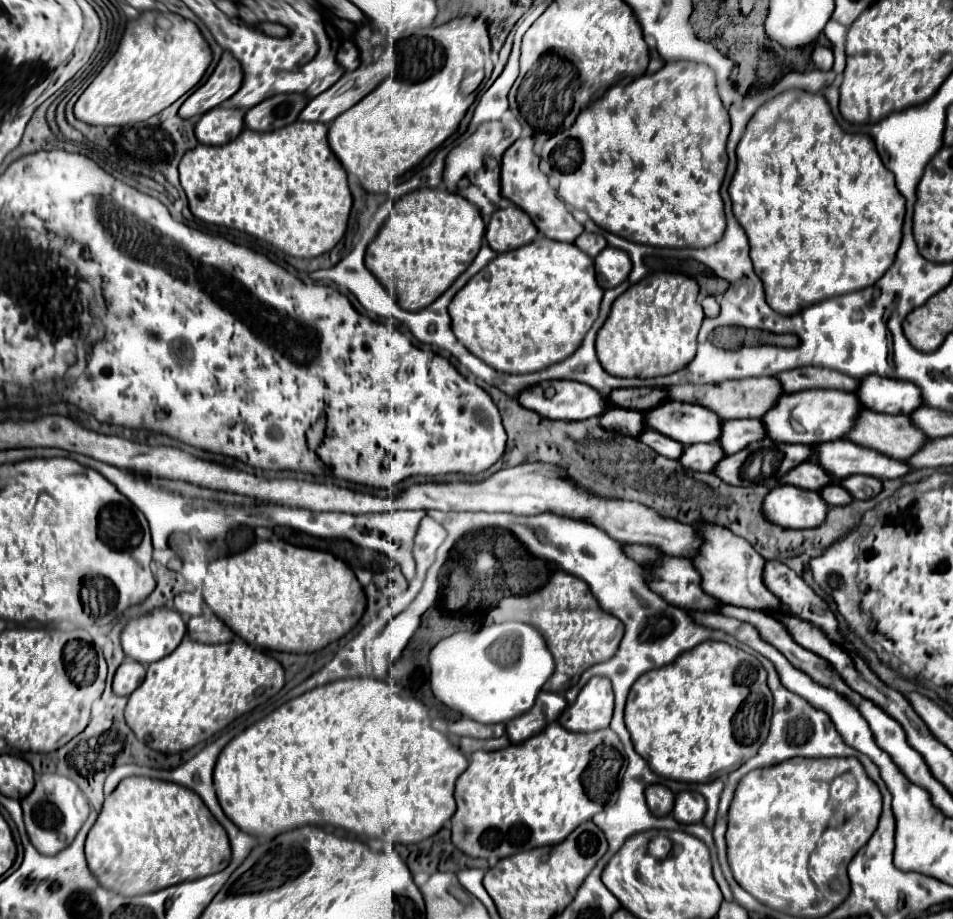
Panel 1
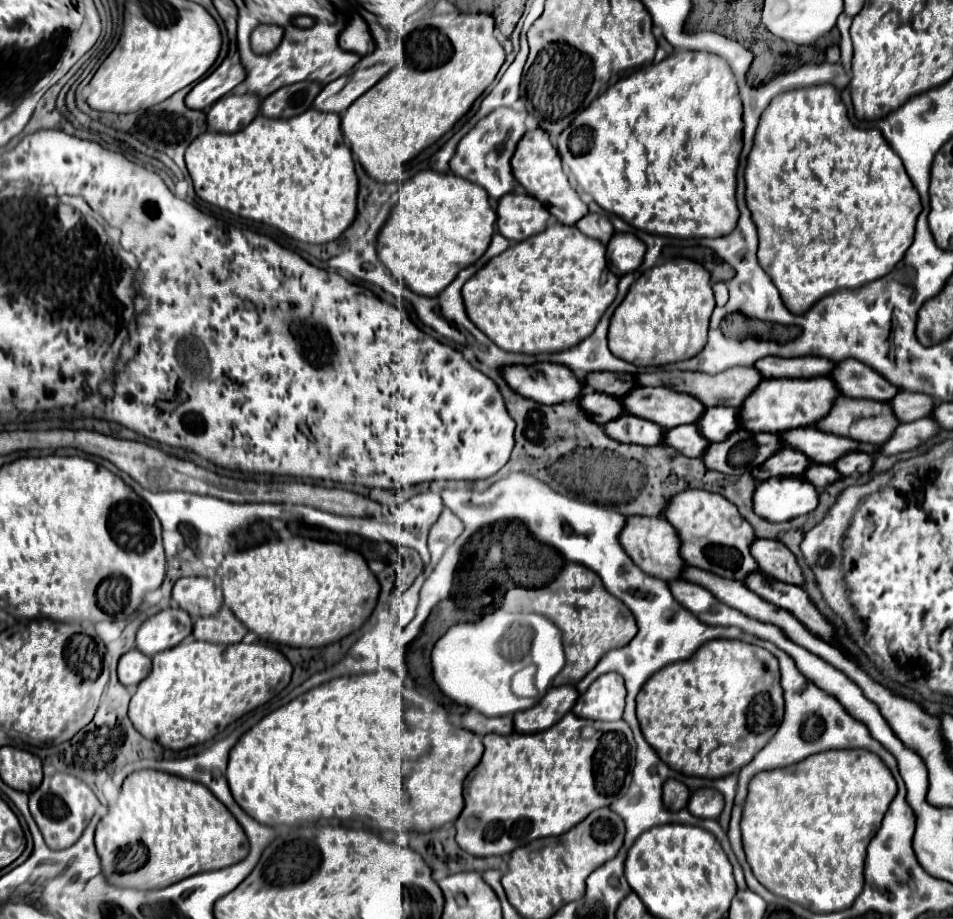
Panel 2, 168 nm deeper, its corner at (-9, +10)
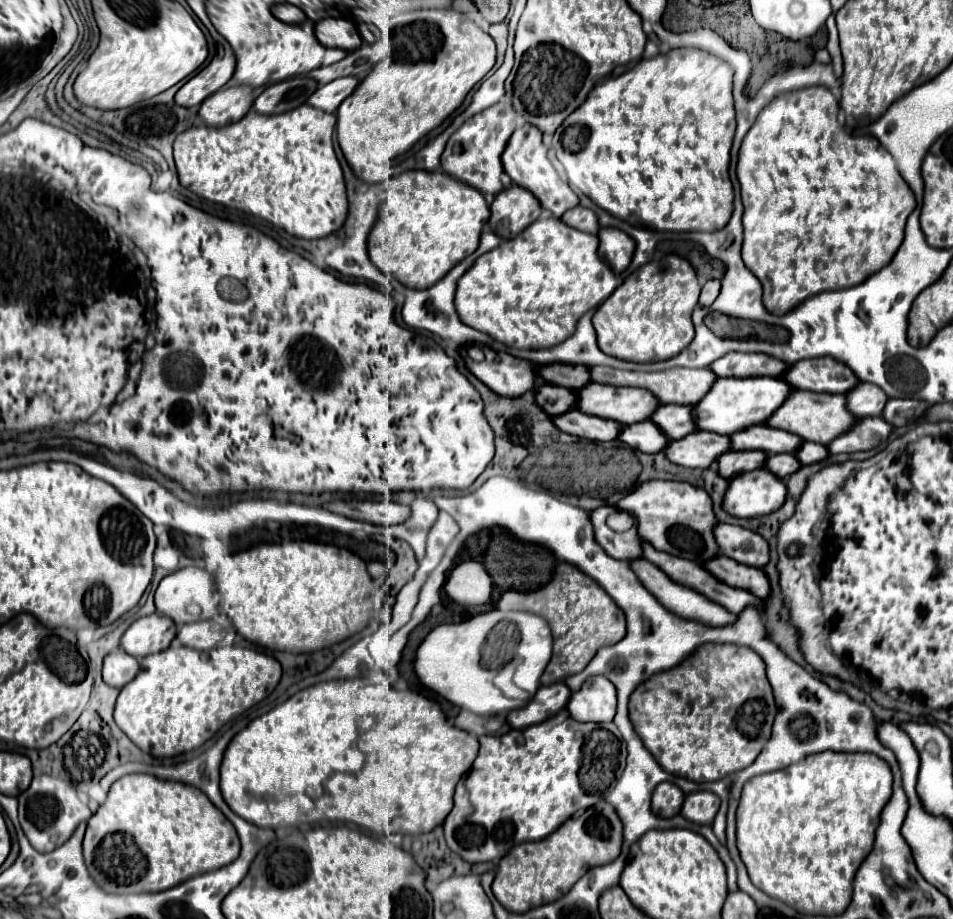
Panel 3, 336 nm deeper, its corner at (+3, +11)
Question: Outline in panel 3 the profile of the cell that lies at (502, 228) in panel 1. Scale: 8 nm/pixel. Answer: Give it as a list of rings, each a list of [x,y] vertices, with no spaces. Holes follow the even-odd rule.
[[[512,185],[496,195],[490,211],[492,215],[488,223],[492,231],[502,239],[512,239],[540,217],[542,207],[528,189]]]

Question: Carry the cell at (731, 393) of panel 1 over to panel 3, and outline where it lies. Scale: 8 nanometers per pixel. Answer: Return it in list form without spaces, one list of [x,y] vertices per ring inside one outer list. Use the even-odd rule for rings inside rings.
[[[590,367],[592,373],[592,381],[596,383],[606,383],[606,385],[616,385],[616,387],[640,387],[646,389],[650,393],[654,393],[654,397],[662,403],[678,403],[678,405],[694,405],[698,403],[708,389],[712,387],[712,383],[716,381],[716,375],[708,369],[682,369],[682,367],[674,367],[674,369],[666,369],[666,371],[658,371],[658,373],[642,373],[642,371],[620,371],[614,367]]]

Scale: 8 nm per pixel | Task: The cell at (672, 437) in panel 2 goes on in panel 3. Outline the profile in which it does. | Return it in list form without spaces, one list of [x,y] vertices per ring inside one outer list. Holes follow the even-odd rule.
[[[640,421],[636,425],[622,427],[618,441],[642,453],[660,453],[668,443],[668,437],[664,437],[664,433],[652,421]]]

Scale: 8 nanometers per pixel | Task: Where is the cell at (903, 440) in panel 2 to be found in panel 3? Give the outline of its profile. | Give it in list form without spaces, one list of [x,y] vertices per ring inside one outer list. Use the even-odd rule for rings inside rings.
[[[864,417],[856,425],[852,425],[850,433],[840,433],[832,445],[826,445],[830,453],[856,453],[868,451],[878,443],[886,441],[892,431],[892,425],[882,421],[880,417]]]

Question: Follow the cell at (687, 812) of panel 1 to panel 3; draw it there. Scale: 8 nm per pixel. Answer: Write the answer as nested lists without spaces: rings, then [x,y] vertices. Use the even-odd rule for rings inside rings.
[[[698,791],[698,793],[690,793],[684,799],[682,805],[682,815],[698,825],[712,825],[714,815],[720,807],[720,799],[718,795],[710,793],[710,791]]]

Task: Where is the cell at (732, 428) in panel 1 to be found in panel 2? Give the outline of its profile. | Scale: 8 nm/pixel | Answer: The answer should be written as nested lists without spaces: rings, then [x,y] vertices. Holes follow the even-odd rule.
[[[724,406],[708,408],[698,420],[698,428],[710,442],[724,442],[732,430],[740,428],[740,410],[728,410]]]

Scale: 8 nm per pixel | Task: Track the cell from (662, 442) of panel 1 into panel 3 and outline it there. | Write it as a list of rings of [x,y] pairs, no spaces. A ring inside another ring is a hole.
[[[570,409],[560,417],[552,417],[552,423],[568,435],[584,437],[590,441],[612,441],[618,437],[618,431],[620,431],[620,425],[616,421],[584,415],[578,409]]]

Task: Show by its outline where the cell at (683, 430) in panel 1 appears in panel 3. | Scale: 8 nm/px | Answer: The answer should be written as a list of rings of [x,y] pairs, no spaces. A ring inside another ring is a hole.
[[[602,383],[584,385],[576,391],[580,397],[580,411],[596,415],[602,419],[612,419],[620,425],[632,425],[650,417],[650,413],[660,405],[652,393],[636,387],[612,387]]]

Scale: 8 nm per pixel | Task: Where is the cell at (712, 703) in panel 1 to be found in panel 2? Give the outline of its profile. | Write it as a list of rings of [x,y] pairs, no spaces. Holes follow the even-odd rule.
[[[716,638],[704,642],[690,660],[680,660],[652,674],[638,694],[638,722],[648,744],[676,772],[720,778],[738,772],[776,734],[784,714],[778,660],[768,650],[744,640]]]

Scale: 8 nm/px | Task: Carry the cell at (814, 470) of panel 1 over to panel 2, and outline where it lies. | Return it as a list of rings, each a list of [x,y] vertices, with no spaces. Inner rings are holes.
[[[786,448],[776,452],[772,458],[768,458],[768,462],[758,466],[756,470],[752,470],[752,476],[758,482],[768,480],[770,476],[802,476],[810,468],[810,464],[812,462],[798,450]]]

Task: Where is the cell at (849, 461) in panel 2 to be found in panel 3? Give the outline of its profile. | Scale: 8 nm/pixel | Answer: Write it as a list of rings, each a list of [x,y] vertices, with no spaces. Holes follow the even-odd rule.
[[[804,441],[794,455],[802,465],[810,465],[810,463],[816,463],[816,461],[822,461],[824,457],[828,457],[828,449],[824,445]]]

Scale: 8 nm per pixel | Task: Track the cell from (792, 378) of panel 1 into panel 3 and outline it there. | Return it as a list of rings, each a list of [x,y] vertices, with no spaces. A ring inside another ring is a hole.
[[[732,351],[708,365],[708,369],[712,369],[718,377],[780,377],[788,365],[772,359],[770,355]]]

